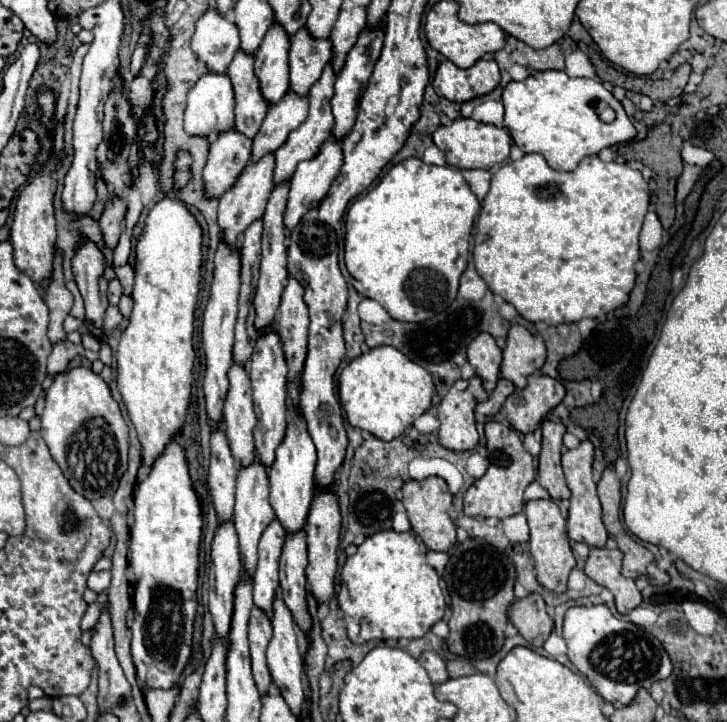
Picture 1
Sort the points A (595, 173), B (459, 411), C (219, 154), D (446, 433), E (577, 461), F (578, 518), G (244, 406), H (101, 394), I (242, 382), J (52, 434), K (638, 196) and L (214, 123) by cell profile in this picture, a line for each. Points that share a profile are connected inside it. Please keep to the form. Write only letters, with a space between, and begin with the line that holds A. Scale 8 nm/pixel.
A K
B D
C
E F
G I
H J
L

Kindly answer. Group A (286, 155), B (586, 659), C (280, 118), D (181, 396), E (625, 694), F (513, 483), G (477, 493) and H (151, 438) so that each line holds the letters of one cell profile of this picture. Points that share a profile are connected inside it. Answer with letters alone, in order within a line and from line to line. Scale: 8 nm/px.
A
B E
C
D H
F G

